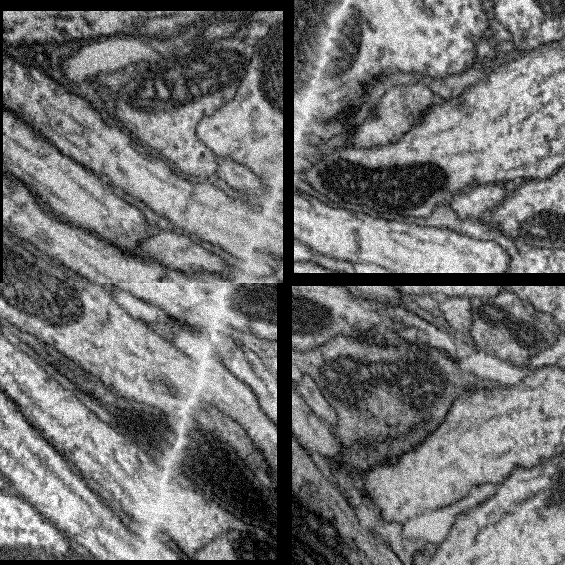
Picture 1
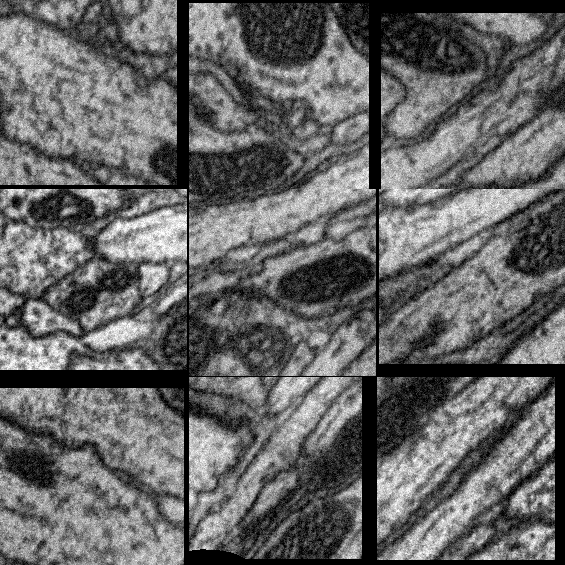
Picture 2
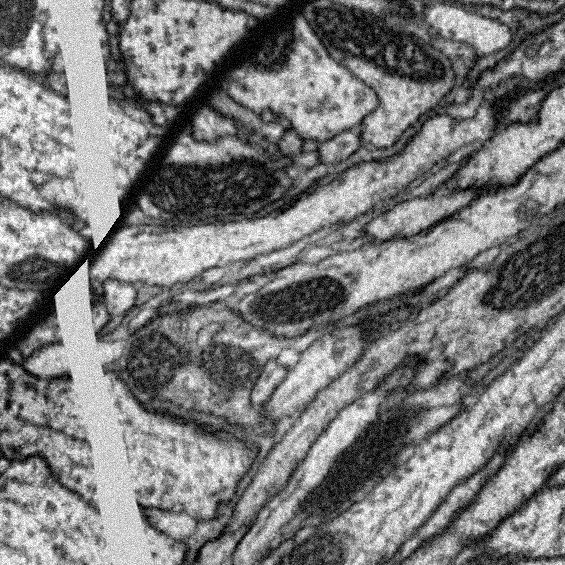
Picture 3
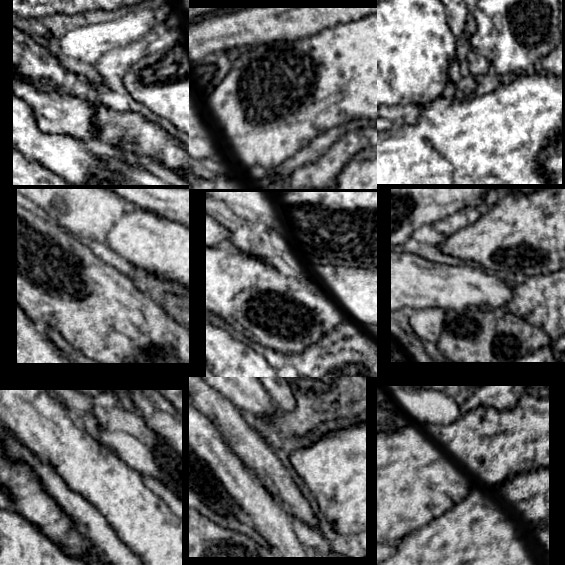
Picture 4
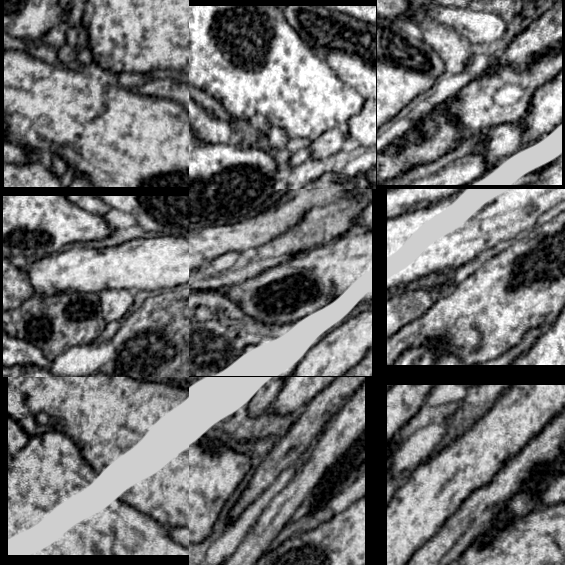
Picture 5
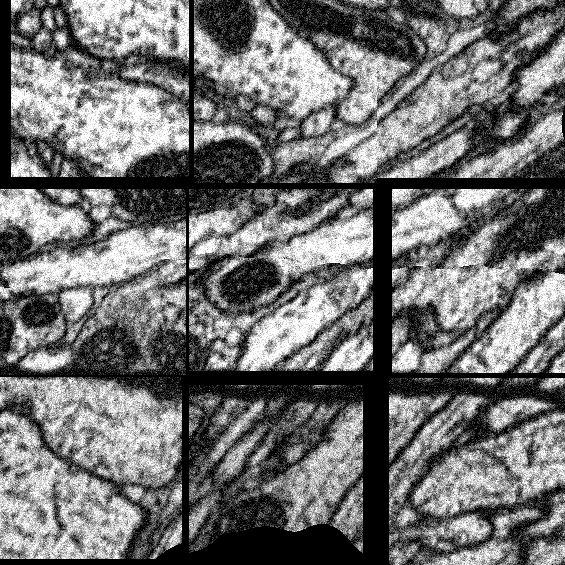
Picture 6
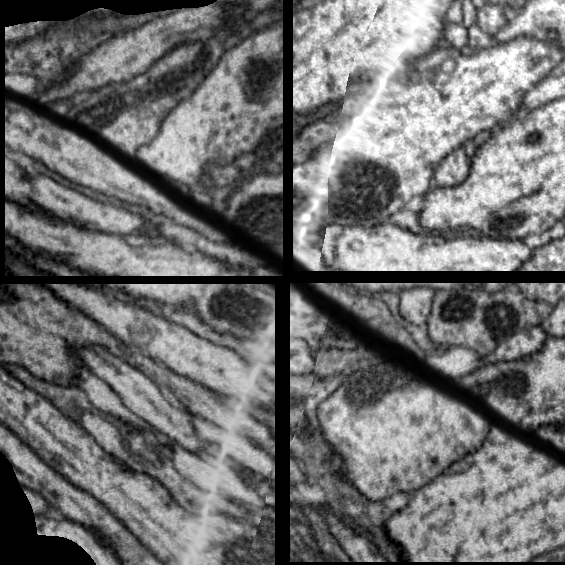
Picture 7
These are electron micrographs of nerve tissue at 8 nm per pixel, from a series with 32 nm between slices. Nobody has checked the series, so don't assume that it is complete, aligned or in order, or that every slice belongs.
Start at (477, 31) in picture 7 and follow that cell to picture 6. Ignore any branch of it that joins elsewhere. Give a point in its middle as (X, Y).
(43, 40)

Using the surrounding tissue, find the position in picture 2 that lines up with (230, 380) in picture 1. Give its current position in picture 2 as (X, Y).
(362, 357)

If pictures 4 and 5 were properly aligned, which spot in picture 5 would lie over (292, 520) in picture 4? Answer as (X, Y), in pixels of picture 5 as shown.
(242, 526)

